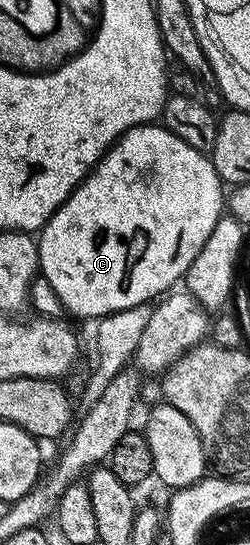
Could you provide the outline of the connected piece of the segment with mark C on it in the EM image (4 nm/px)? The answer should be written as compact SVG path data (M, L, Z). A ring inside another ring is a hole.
M158 122L130 128L108 149L100 163L94 167L93 172L79 184L78 189L62 203L62 206L50 215L50 221L40 229L40 235L36 240L40 275L51 283L63 309L67 313L71 312L74 316L101 318L112 315L114 312L128 310L129 307L150 304L154 300L152 299L153 296L158 298L169 293L175 287L173 284L177 280L179 283L185 277L186 271L190 269L196 258L196 254L200 254L204 242L208 242L216 222L224 215L224 192L222 196L222 189L224 189L224 183L218 176L211 157L207 153L192 150L192 146L188 146L188 142L180 142L180 138L176 138L176 134L172 134Z

